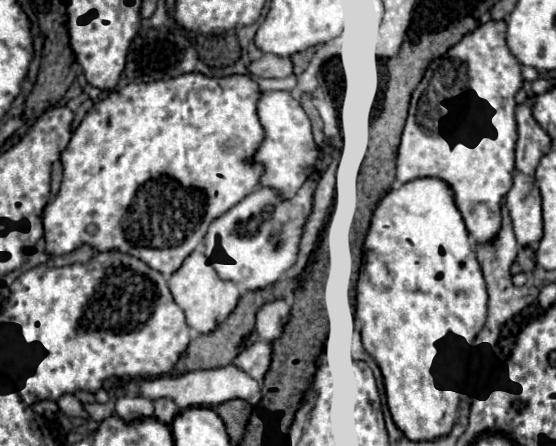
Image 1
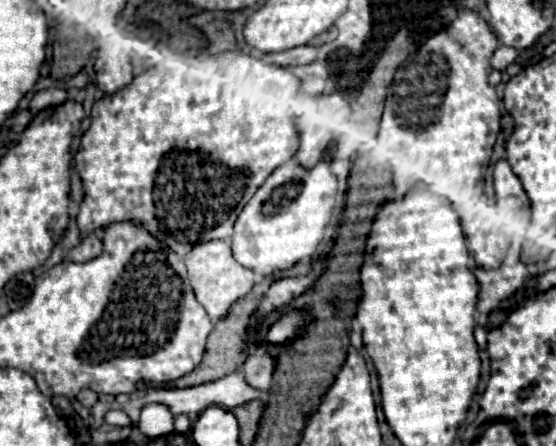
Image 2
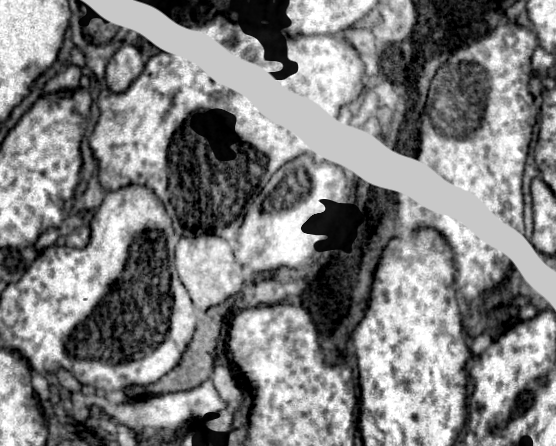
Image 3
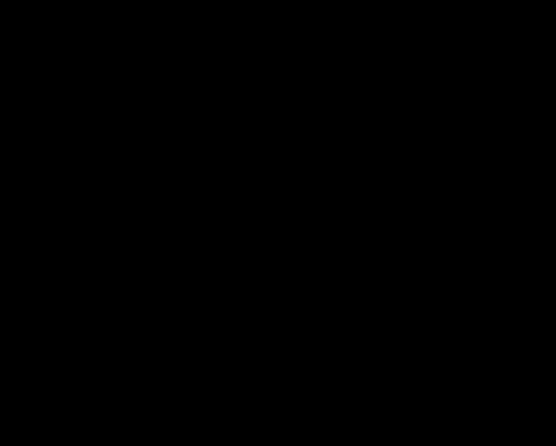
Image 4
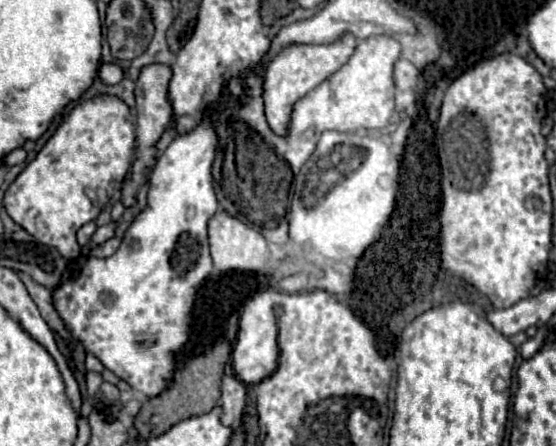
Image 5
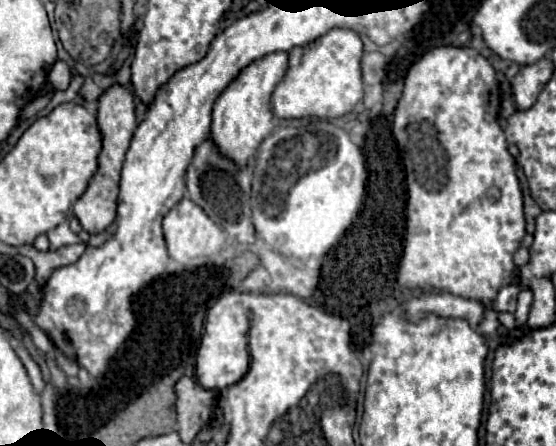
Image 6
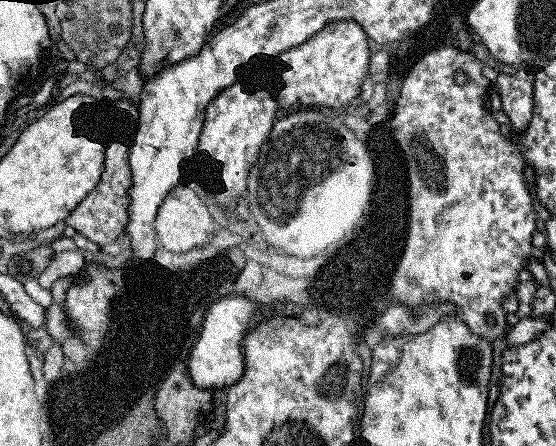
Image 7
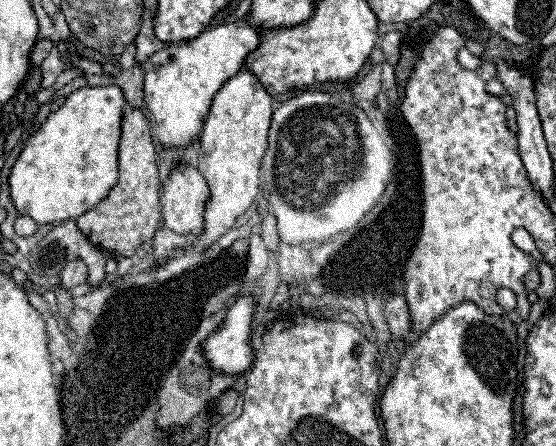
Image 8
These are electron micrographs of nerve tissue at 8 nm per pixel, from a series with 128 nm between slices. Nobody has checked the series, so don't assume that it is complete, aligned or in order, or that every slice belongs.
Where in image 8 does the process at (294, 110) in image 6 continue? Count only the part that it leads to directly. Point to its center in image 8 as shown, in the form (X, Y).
(332, 47)

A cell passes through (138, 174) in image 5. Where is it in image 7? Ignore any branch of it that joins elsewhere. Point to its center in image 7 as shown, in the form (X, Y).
(102, 216)

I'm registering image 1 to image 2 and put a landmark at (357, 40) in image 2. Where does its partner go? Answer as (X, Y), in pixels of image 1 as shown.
(385, 56)

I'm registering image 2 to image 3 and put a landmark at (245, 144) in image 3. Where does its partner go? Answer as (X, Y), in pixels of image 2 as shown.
(237, 146)

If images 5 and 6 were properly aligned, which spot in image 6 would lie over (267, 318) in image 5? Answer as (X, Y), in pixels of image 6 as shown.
(234, 320)

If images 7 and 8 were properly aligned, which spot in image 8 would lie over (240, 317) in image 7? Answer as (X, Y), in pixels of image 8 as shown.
(256, 307)

